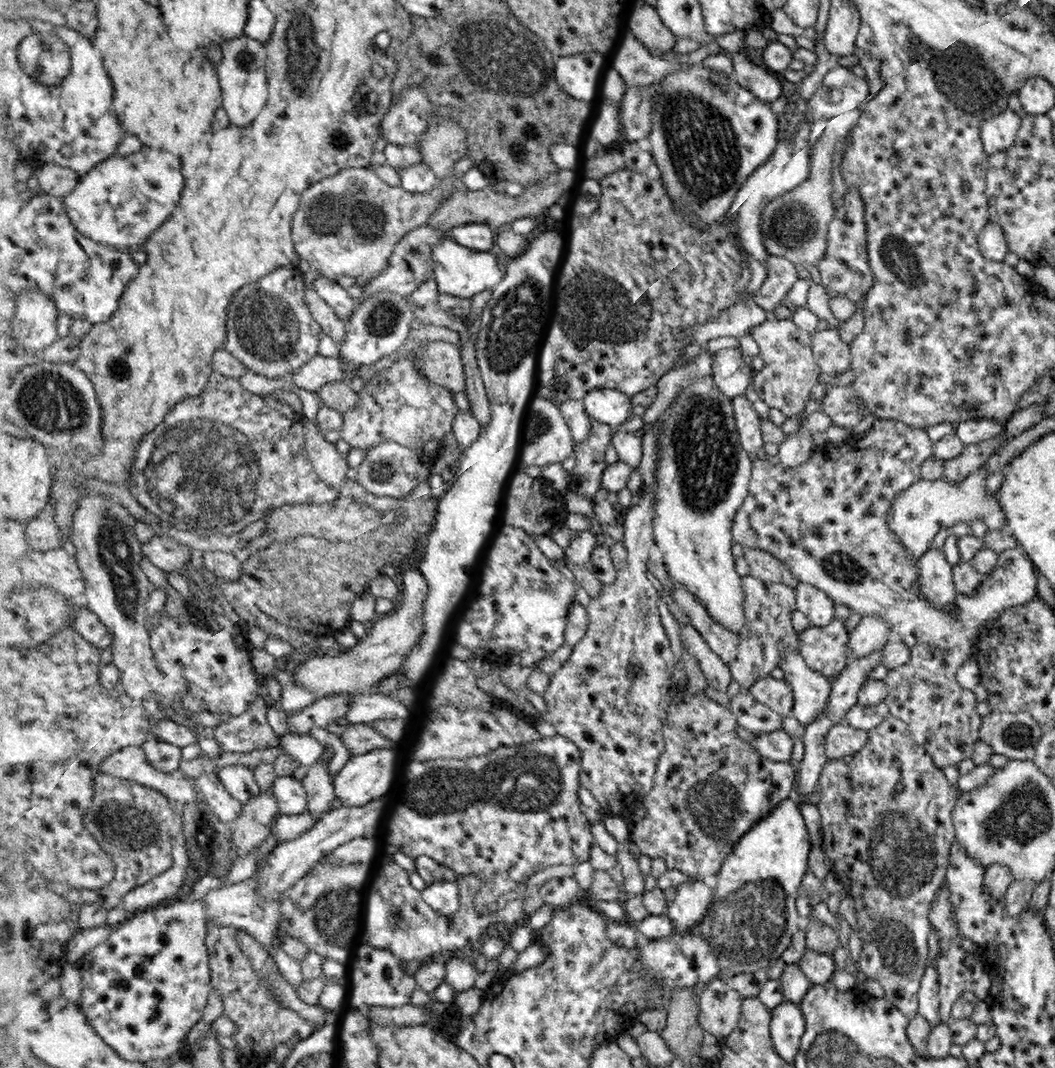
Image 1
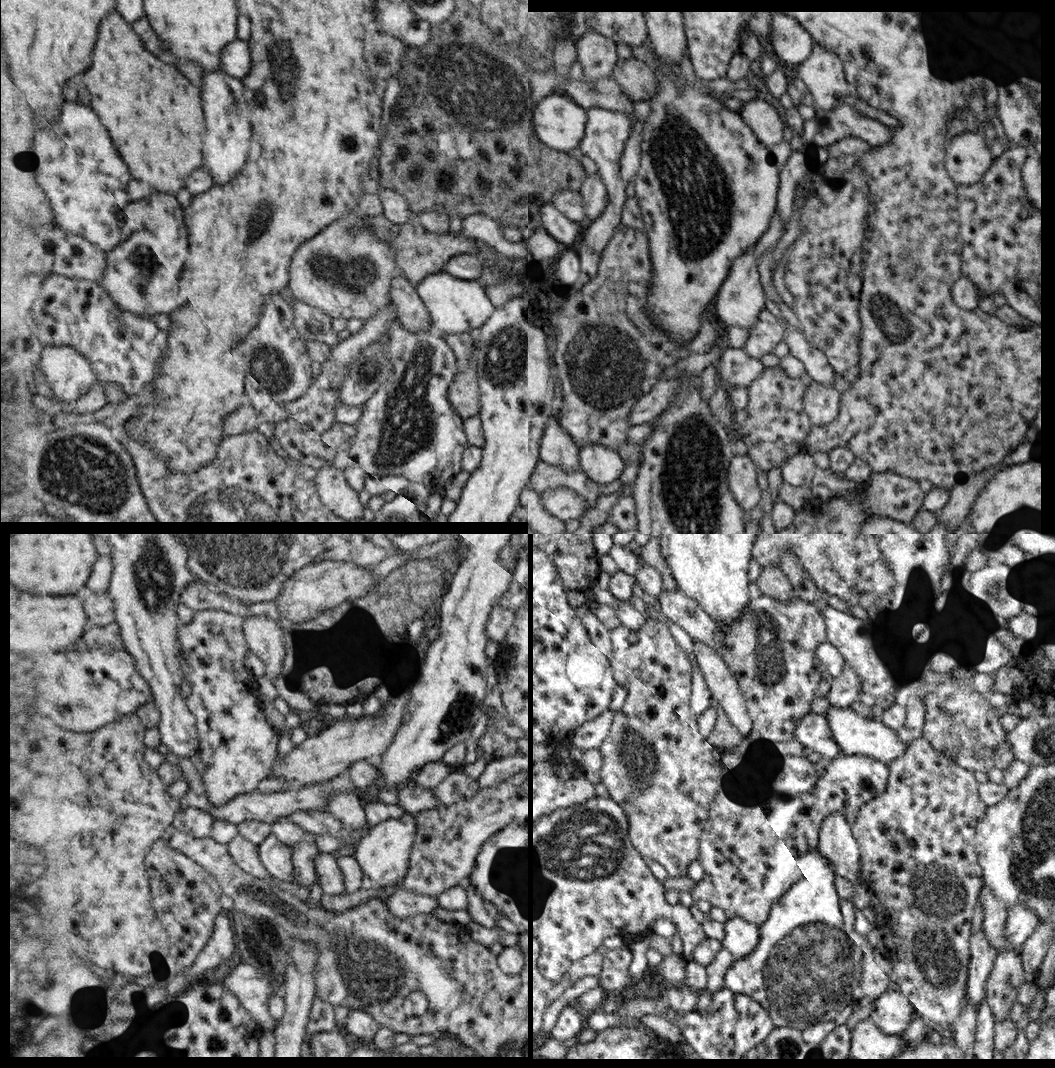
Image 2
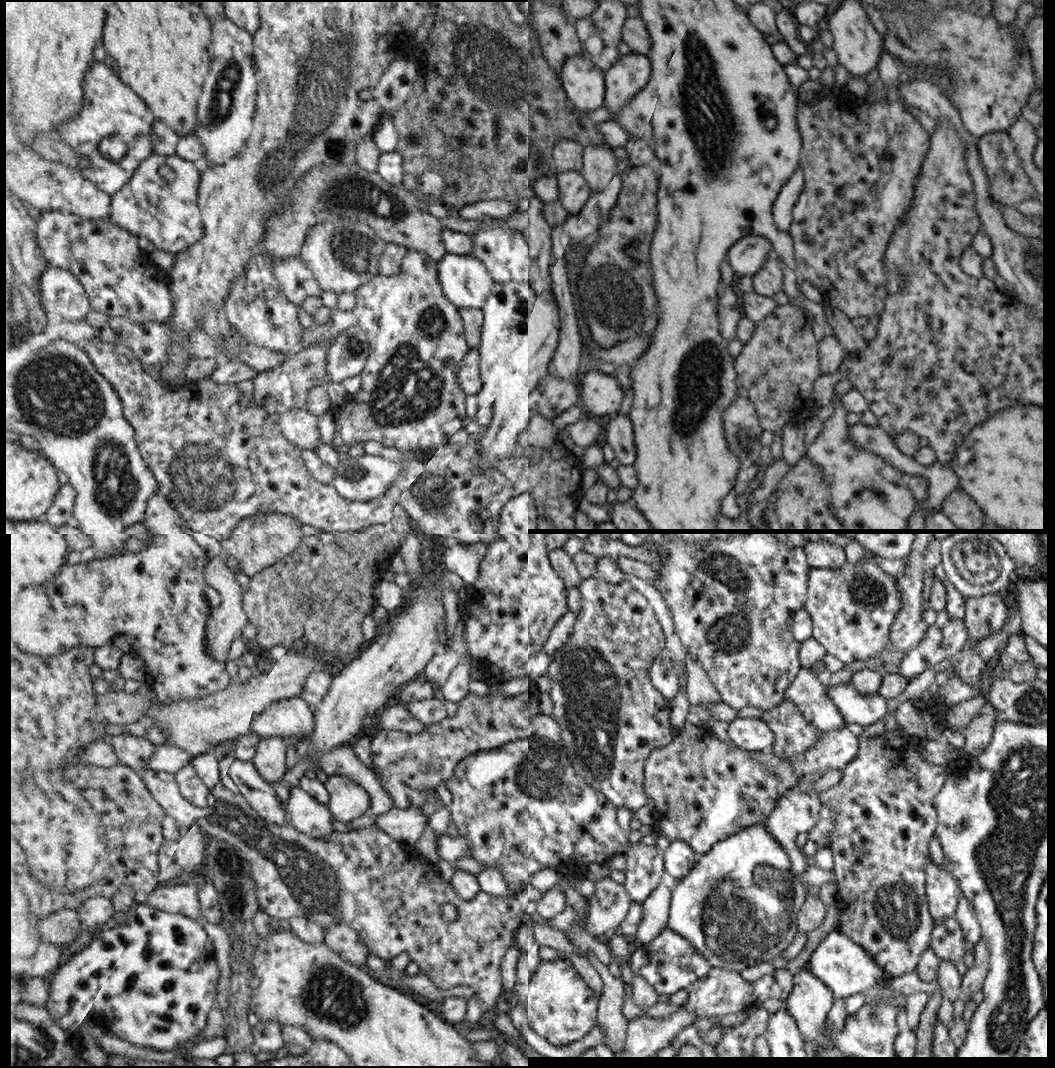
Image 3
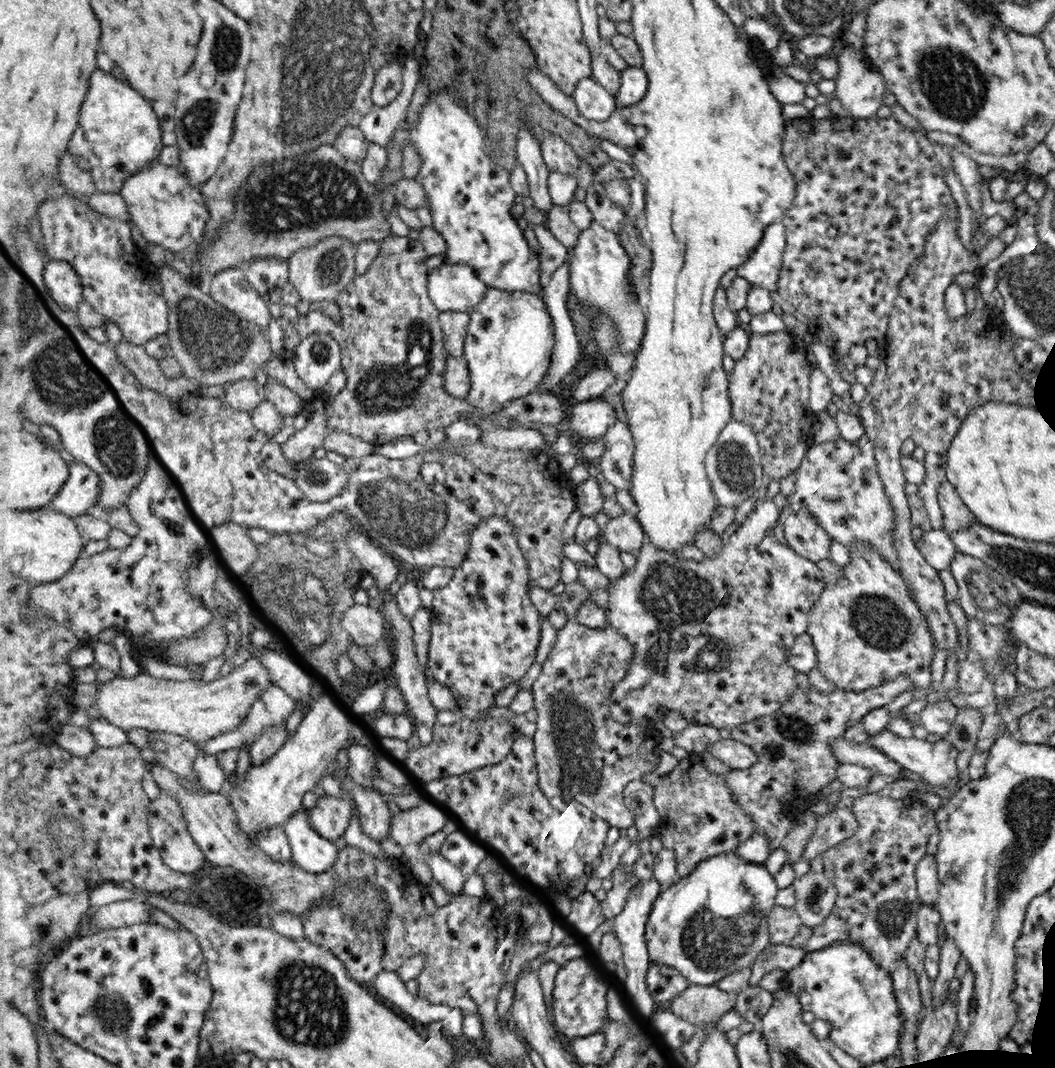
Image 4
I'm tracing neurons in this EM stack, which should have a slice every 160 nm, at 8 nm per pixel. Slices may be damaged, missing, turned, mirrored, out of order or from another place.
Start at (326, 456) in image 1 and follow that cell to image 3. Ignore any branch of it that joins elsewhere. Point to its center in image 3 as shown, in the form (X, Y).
(300, 426)

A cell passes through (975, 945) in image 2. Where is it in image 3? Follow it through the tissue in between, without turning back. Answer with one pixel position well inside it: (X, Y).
(944, 894)

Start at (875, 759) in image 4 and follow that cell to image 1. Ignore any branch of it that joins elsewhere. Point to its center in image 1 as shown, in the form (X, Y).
(776, 695)

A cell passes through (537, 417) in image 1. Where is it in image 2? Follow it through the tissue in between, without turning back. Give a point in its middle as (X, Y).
(566, 505)

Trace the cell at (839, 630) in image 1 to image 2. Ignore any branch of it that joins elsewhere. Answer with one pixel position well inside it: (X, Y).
(847, 686)

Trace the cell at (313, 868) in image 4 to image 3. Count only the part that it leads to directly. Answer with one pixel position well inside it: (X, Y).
(306, 816)

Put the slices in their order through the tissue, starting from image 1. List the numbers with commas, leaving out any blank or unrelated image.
1, 2, 3, 4

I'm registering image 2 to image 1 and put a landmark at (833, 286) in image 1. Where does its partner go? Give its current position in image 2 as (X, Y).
(817, 334)

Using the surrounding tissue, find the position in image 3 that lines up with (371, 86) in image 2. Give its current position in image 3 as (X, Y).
(385, 54)

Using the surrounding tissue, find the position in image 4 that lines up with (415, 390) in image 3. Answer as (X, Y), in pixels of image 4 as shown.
(388, 391)

